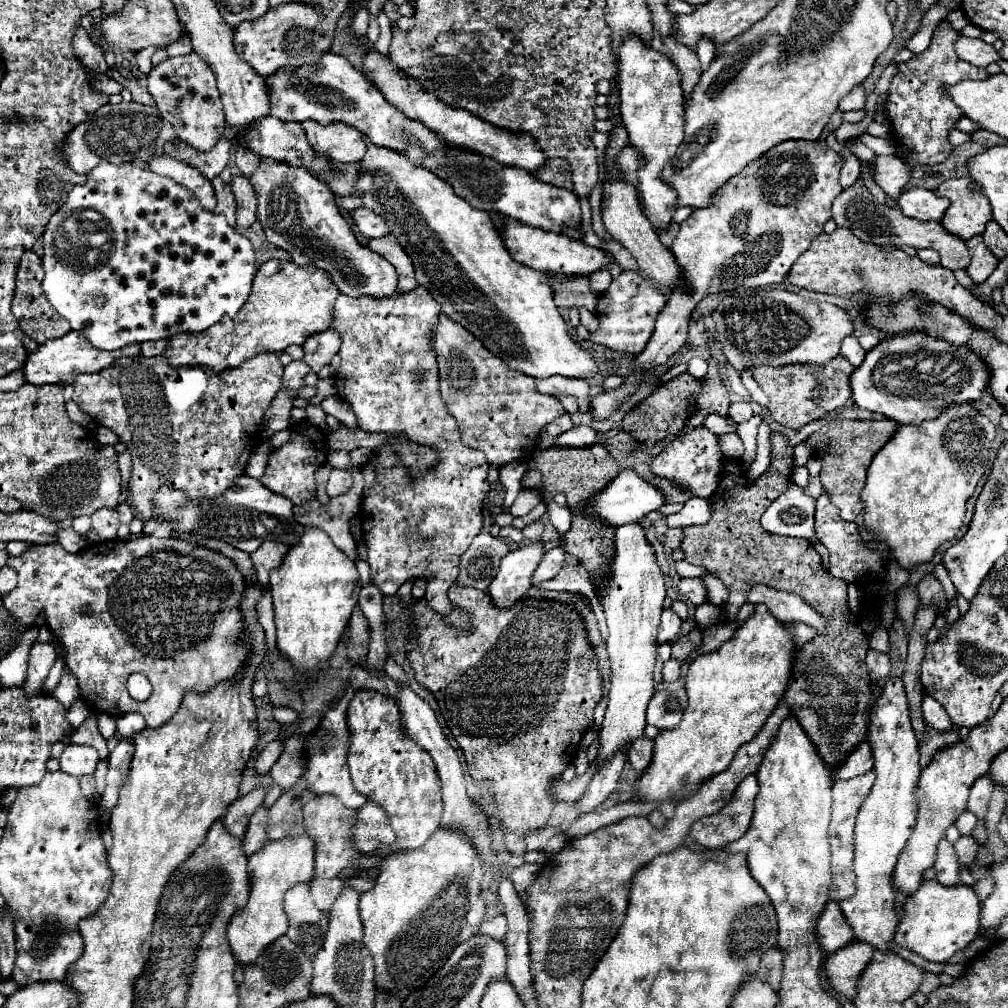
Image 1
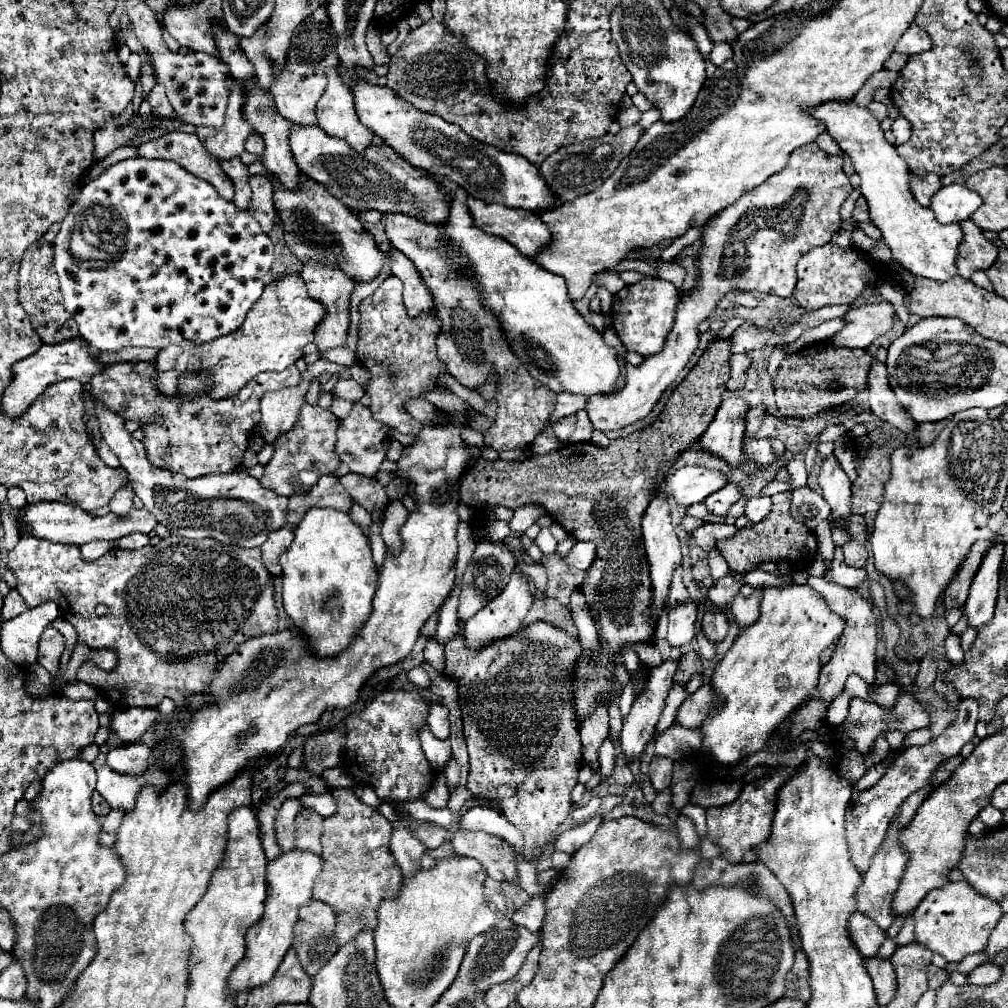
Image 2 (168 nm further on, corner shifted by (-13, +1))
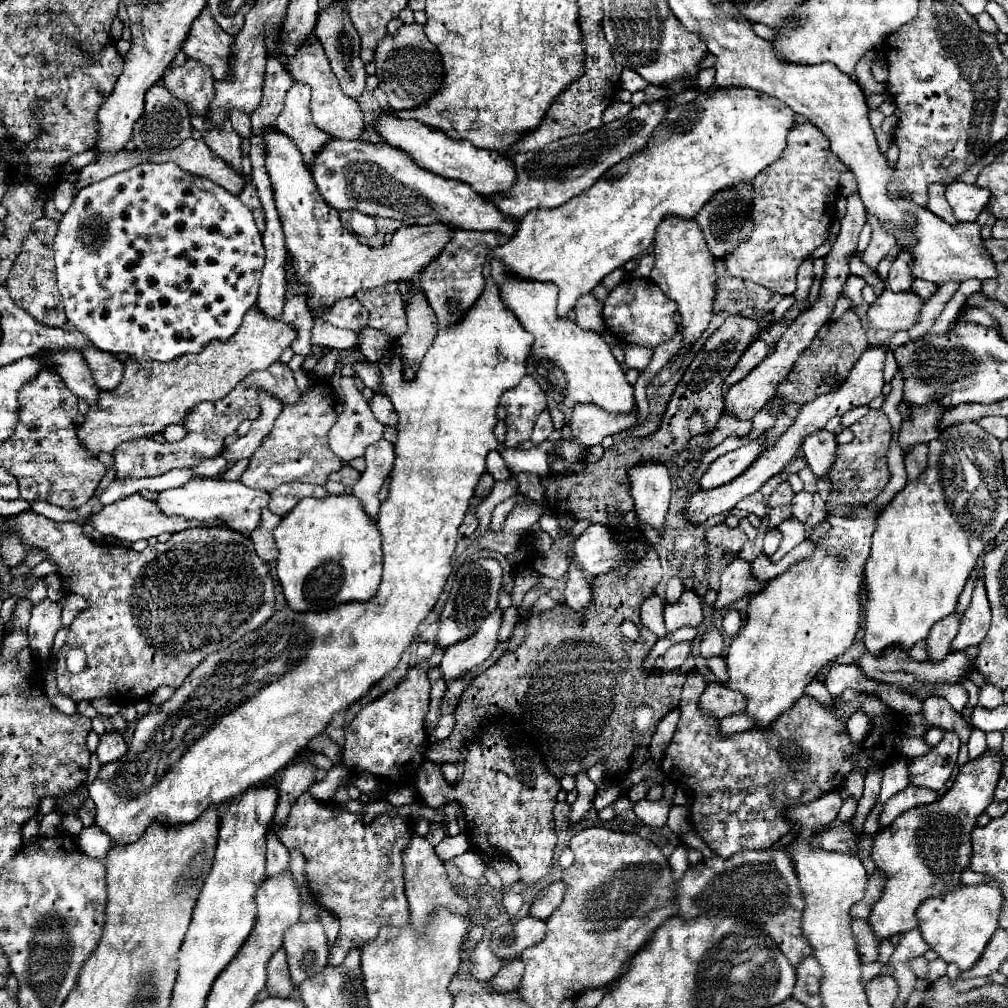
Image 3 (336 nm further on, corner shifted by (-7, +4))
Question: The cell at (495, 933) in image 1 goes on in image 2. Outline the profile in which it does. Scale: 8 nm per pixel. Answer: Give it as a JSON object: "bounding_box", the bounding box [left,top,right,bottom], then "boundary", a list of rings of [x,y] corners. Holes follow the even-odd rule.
{"bounding_box":[511,894,545,932],"boundary":[[[541,894],[541,896],[529,898],[529,902],[523,908],[519,908],[511,920],[517,926],[527,928],[529,932],[537,932],[543,924],[543,916],[545,916],[545,896]]]}

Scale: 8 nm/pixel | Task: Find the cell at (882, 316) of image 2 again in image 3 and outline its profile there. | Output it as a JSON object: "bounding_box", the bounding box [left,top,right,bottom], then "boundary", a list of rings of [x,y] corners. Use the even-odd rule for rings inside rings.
{"bounding_box":[869,289,923,331],"boundary":[[[885,289],[883,295],[869,307],[869,325],[875,329],[889,331],[907,331],[919,319],[923,299],[913,291],[893,293]]]}

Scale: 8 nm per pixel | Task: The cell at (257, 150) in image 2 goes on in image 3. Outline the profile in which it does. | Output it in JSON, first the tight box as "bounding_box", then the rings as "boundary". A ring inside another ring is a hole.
{"bounding_box":[229,111,251,139],"boundary":[[[231,111],[229,119],[231,119],[231,123],[233,123],[233,127],[235,127],[235,131],[237,131],[239,137],[243,137],[243,139],[251,137],[251,119],[249,119],[247,113],[243,113],[243,111]]]}

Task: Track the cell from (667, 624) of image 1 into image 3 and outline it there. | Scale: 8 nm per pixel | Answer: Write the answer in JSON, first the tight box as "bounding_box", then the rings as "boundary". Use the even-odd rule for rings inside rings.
{"bounding_box":[665,591,703,631],"boundary":[[[685,591],[675,605],[665,605],[665,627],[675,631],[679,627],[699,627],[703,621],[701,599],[693,591]]]}

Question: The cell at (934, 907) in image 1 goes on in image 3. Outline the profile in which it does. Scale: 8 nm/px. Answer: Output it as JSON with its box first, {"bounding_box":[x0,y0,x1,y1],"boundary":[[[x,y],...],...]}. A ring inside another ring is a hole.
{"bounding_box":[917,885,1003,969],"boundary":[[[959,885],[955,887],[955,891],[949,891],[943,897],[931,897],[927,901],[921,903],[919,911],[917,911],[917,919],[919,919],[919,931],[923,933],[923,939],[929,943],[929,947],[945,961],[945,963],[955,963],[959,969],[971,969],[977,959],[983,955],[987,943],[991,941],[993,933],[999,927],[999,913],[1003,909],[1003,893],[999,887],[995,885]]]}

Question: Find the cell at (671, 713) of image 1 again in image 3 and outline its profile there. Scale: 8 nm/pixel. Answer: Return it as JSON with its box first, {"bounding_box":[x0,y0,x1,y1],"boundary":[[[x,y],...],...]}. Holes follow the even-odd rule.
{"bounding_box":[701,683,747,719],"boundary":[[[709,683],[705,693],[701,695],[701,711],[711,713],[719,719],[743,713],[745,703],[747,703],[745,695],[739,695],[737,691],[725,687],[721,683]]]}

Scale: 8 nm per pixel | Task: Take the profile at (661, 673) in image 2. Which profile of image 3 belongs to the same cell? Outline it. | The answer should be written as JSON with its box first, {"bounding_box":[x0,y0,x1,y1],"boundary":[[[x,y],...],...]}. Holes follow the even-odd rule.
{"bounding_box":[663,643,691,671],"boundary":[[[691,643],[671,645],[669,651],[663,655],[663,659],[665,659],[665,671],[679,669],[685,663],[685,659],[689,657],[689,653],[691,653]]]}

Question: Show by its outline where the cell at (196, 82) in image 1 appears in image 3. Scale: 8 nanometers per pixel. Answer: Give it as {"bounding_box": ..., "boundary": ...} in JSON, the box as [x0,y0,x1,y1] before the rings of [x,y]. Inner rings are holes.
{"bounding_box":[161,59,215,115],"boundary":[[[187,59],[183,67],[169,67],[161,81],[171,95],[191,105],[197,115],[205,115],[209,111],[211,95],[215,95],[215,79],[205,63]]]}

